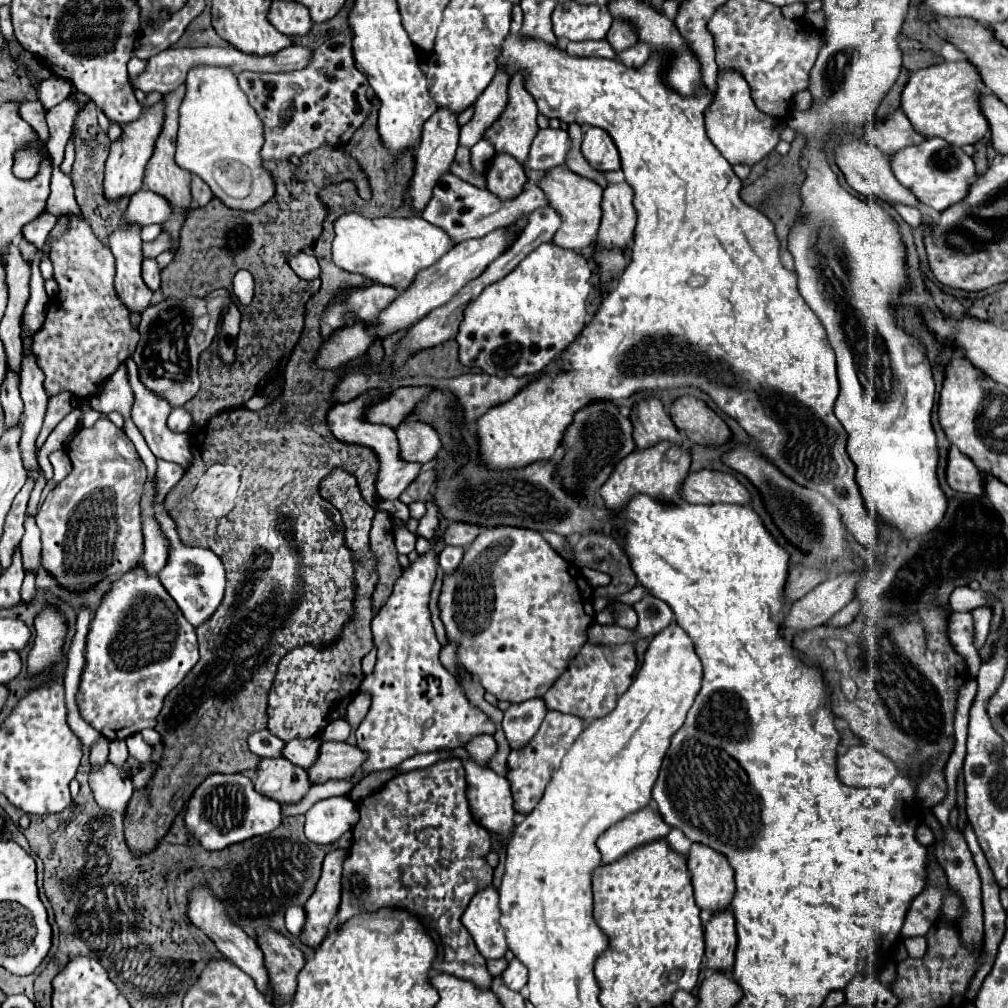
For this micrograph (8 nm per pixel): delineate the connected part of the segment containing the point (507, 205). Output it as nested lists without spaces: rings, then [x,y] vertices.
[[[443,173],[433,189],[433,197],[423,211],[423,217],[425,217],[425,221],[431,221],[433,225],[441,225],[453,237],[455,243],[461,243],[461,241],[467,241],[473,237],[483,237],[483,235],[491,233],[493,229],[511,225],[511,223],[519,221],[521,217],[529,217],[529,213],[533,213],[535,209],[545,207],[545,205],[549,205],[547,195],[533,181],[527,181],[521,195],[515,197],[513,201],[501,201],[487,189],[479,189],[453,173]]]

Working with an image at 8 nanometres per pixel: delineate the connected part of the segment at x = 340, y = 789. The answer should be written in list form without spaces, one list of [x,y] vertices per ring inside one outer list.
[[[353,779],[349,781],[327,781],[327,783],[321,783],[321,785],[313,785],[313,789],[307,793],[305,801],[299,801],[297,805],[283,805],[283,815],[297,815],[297,813],[305,813],[313,803],[321,801],[321,799],[327,799],[327,797],[333,797],[333,795],[345,795],[349,793],[349,789],[353,787]]]

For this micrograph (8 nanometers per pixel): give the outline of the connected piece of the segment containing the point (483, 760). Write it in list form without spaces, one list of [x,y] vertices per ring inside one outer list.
[[[475,735],[473,741],[465,745],[465,751],[473,761],[477,761],[477,765],[487,767],[493,755],[497,753],[497,741],[493,735]]]

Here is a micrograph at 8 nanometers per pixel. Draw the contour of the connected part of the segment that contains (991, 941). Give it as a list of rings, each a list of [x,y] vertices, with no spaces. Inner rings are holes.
[[[969,821],[965,825],[965,829],[963,829],[963,837],[965,837],[967,845],[969,845],[969,851],[973,853],[977,871],[981,875],[981,883],[983,883],[983,911],[985,911],[985,947],[987,947],[987,955],[985,955],[985,965],[981,965],[981,973],[977,973],[977,977],[973,979],[973,985],[969,989],[969,997],[967,999],[973,999],[977,995],[977,989],[981,987],[983,977],[987,977],[987,973],[989,973],[993,961],[995,961],[995,953],[997,953],[999,941],[1001,941],[1001,937],[1005,933],[1005,909],[999,903],[999,885],[993,879],[993,871],[989,867],[989,861],[985,859],[981,847],[977,843],[975,831],[973,831]]]

